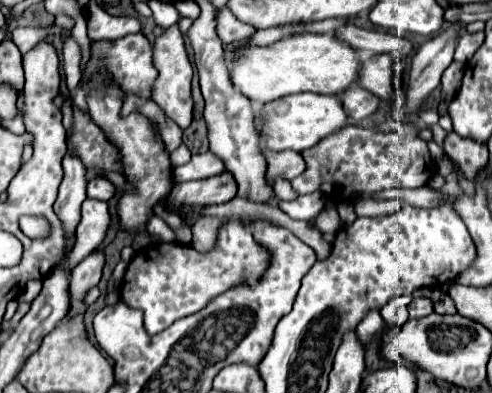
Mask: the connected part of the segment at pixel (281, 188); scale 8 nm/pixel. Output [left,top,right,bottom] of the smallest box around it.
[274,179,298,201]

